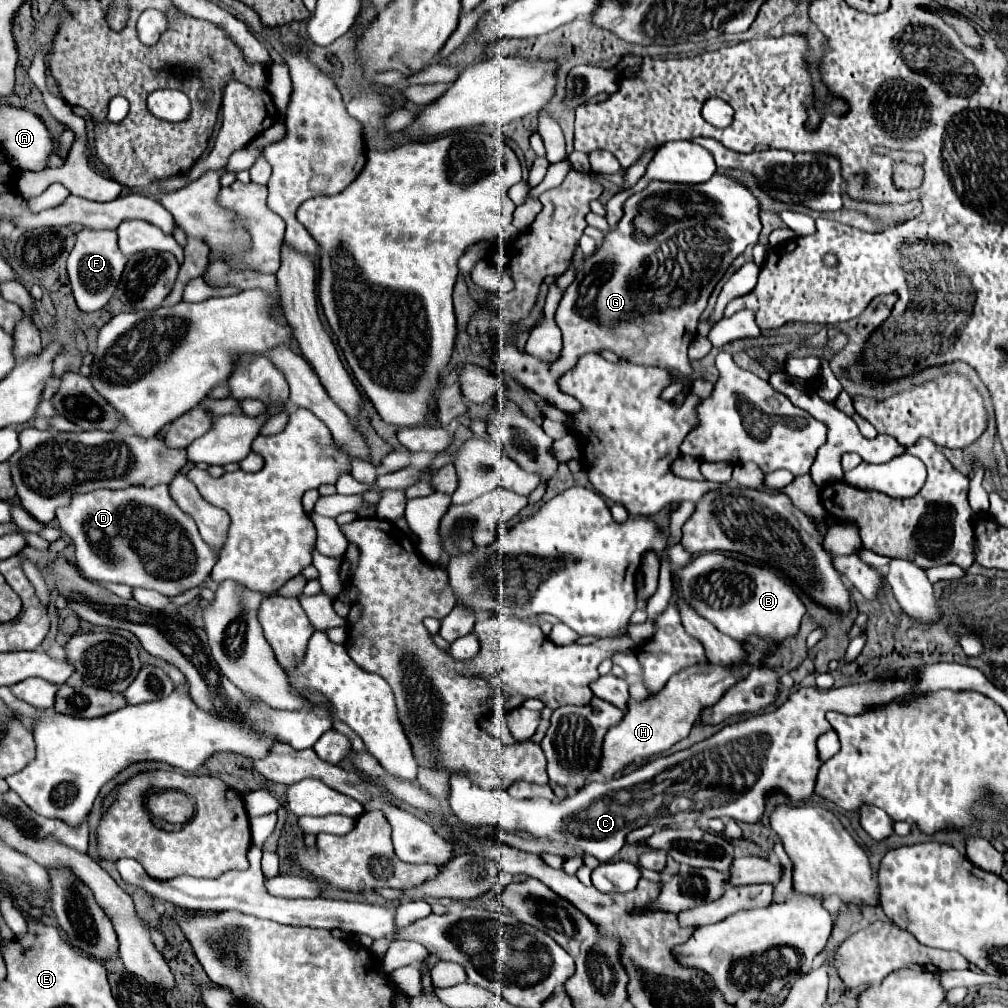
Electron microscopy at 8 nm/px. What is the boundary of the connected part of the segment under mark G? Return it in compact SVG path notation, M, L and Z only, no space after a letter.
M716 173L710 181L700 185L650 181L650 185L634 193L624 203L624 215L618 225L604 235L602 245L590 257L584 259L582 267L576 273L576 279L566 287L554 313L554 321L562 331L560 357L548 363L536 355L530 355L526 349L518 349L518 345L510 341L496 355L496 363L514 381L524 387L530 387L544 401L562 411L576 411L580 409L580 405L574 397L564 395L558 389L556 379L566 369L570 369L580 355L590 351L600 353L602 349L612 349L618 357L624 357L632 363L666 367L674 373L674 381L680 379L680 373L690 375L692 367L686 357L686 349L688 341L694 339L696 323L706 307L706 301L714 291L716 283L726 273L726 267L730 267L730 263L748 245L754 245L758 241L760 229L762 225L758 217L756 197L730 177Z

